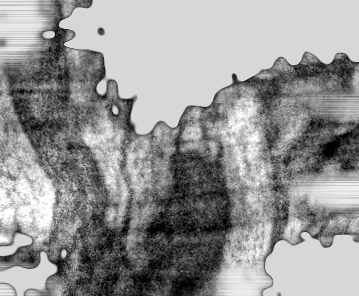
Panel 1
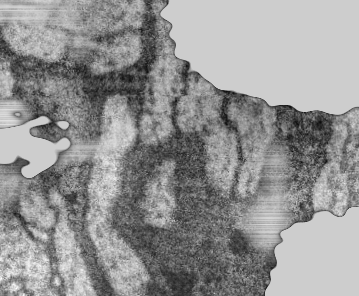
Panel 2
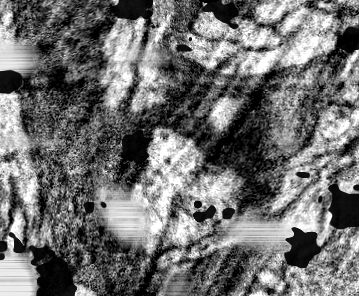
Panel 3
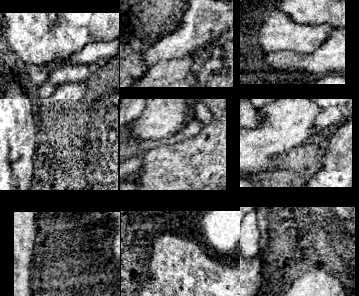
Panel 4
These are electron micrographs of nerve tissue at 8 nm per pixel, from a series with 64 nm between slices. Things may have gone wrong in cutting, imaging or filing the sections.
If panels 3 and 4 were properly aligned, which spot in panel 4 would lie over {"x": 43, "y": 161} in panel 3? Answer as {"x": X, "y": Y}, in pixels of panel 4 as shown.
{"x": 45, "y": 163}

